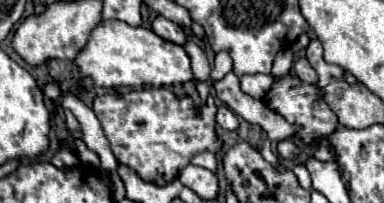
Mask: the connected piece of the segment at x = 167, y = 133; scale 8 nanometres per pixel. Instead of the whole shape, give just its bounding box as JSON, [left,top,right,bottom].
[92,87,222,185]

